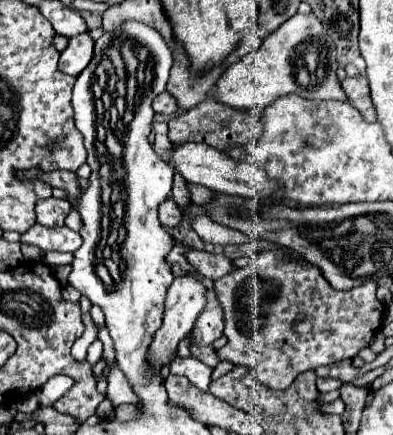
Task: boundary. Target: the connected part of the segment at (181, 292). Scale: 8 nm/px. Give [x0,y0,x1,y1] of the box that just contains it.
[150,275,206,367]

